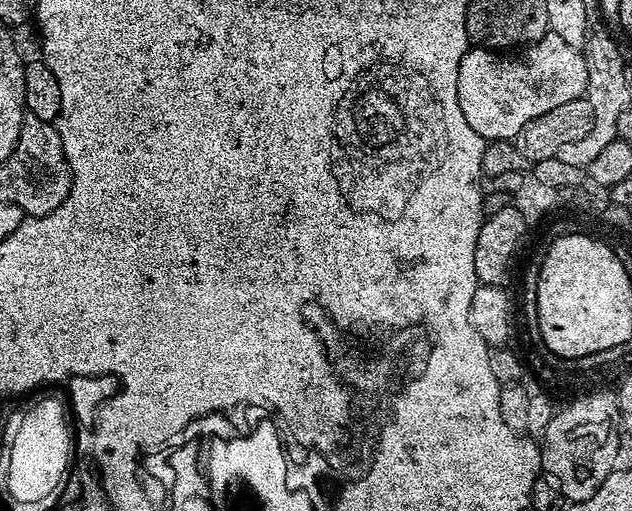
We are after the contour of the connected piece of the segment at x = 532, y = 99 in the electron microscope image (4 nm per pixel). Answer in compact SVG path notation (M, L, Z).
M548 30L535 44L526 45L518 54L468 47L457 70L457 102L465 122L481 134L484 141L510 140L533 118L549 114L556 106L580 99L586 90L586 55L569 46Z

